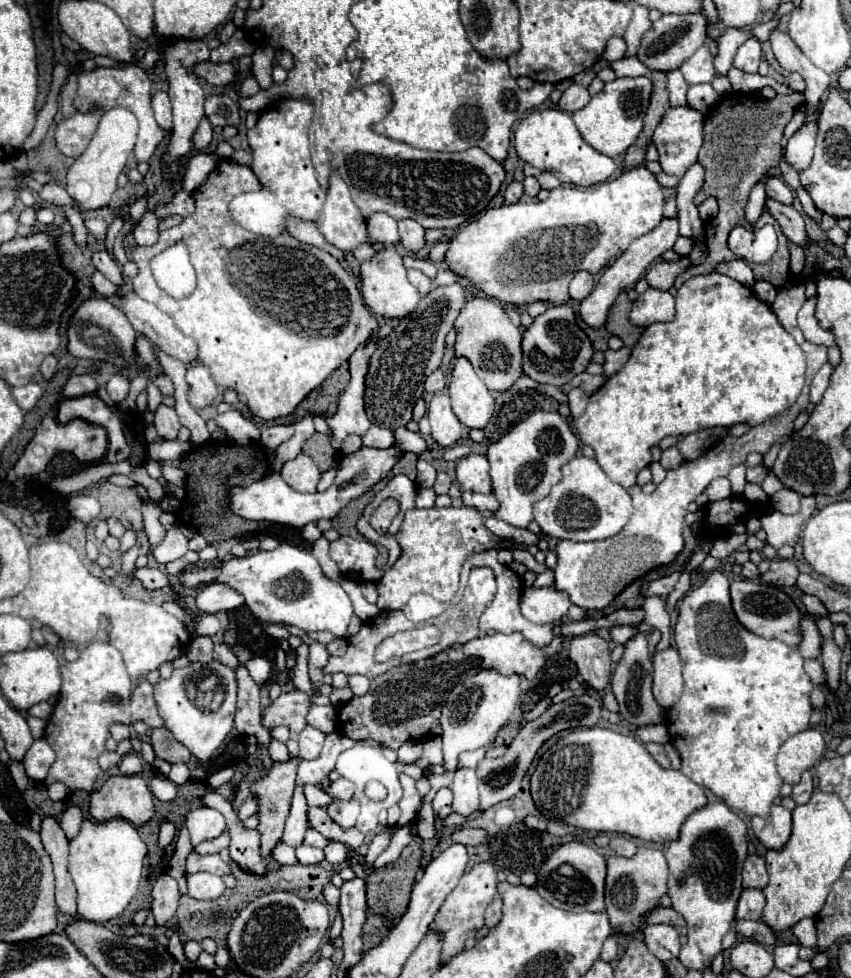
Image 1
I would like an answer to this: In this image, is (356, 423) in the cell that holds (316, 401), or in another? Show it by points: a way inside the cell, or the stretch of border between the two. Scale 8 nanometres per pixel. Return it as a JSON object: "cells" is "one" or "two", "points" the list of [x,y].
{"cells":"two","points":[[326,417],[335,414],[338,408],[340,397],[343,395],[343,392],[347,389],[347,386],[349,385],[350,372],[348,369],[348,365]]}

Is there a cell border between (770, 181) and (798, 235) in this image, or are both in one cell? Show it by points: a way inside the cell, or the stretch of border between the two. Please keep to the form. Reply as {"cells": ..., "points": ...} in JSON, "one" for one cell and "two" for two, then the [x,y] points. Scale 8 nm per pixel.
{"cells":"two","points":[[766,197],[778,200],[783,204],[792,205]]}

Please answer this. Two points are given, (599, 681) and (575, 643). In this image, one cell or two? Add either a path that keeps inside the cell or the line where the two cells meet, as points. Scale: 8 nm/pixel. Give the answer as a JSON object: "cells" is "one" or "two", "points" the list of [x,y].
{"cells":"one","points":[[595,679]]}

